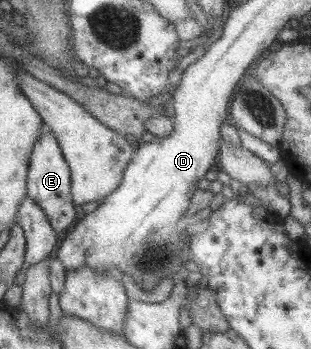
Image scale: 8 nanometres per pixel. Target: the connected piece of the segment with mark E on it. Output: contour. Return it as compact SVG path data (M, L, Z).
M44 125L44 132L33 149L30 171L28 176L28 196L45 209L51 219L55 231L65 232L77 218L77 208L72 194L72 168L65 159L63 148L57 141L57 136L51 127Z

